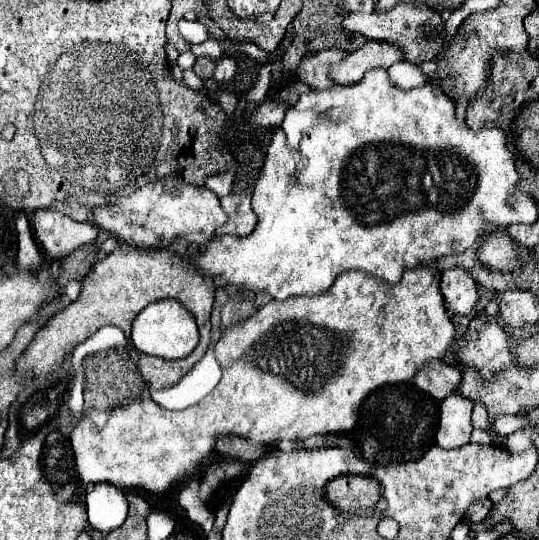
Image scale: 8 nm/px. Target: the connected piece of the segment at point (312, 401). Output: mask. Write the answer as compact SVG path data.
M416 267L416 269L406 269L400 283L396 285L388 285L382 283L382 279L376 279L372 275L366 275L364 271L344 271L342 275L338 275L338 279L334 281L332 289L328 289L322 295L312 295L312 297L288 297L286 301L270 301L268 305L264 305L262 309L258 309L256 315L230 325L222 337L218 339L218 343L214 345L214 353L216 359L224 371L220 383L216 385L216 389L202 399L200 403L184 409L184 411L168 411L164 407L160 407L158 403L154 403L152 399L140 399L140 401L132 401L128 407L116 407L108 413L108 421L102 429L96 429L94 423L90 421L88 415L84 415L72 435L70 435L70 443L72 443L72 451L74 451L74 461L76 461L76 471L80 475L80 481L84 485L88 483L112 483L116 487L144 487L146 491L154 491L154 493L162 493L166 491L174 481L178 479L186 479L190 477L196 467L200 465L200 461L214 449L214 443L220 435L238 435L244 439L250 439L254 443L262 443L262 445L274 445L280 439L308 439L312 435L326 435L326 433L344 433L350 431L356 421L358 421L358 413L360 413L360 405L366 399L366 395L382 385L392 385L392 383L402 383L402 381L410 381L418 369L422 369L422 365L426 361L432 359L440 359L442 353L450 347L450 341L454 339L454 325L446 313L446 305L440 293L440 277L432 273L430 267Z

